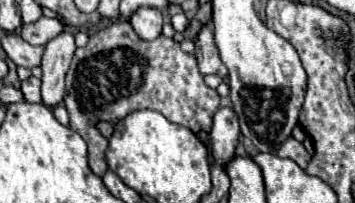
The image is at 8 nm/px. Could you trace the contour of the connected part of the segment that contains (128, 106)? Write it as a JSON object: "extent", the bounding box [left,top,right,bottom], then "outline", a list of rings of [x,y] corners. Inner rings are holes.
{"extent":[64,20,220,178],"outline":[[[114,20],[112,24],[96,30],[90,36],[88,44],[76,50],[72,66],[66,74],[66,94],[68,96],[64,98],[64,104],[70,114],[70,128],[78,132],[88,144],[88,166],[100,178],[108,170],[104,162],[104,150],[108,148],[108,140],[98,132],[96,122],[106,120],[106,122],[116,124],[118,120],[122,120],[126,114],[134,110],[150,108],[150,110],[160,112],[164,118],[172,120],[174,124],[180,124],[180,126],[190,128],[192,132],[198,132],[198,130],[212,128],[212,116],[220,108],[218,92],[204,84],[204,76],[200,74],[196,58],[192,54],[186,54],[174,38],[158,36],[152,42],[138,38],[134,28],[126,20]]]}

